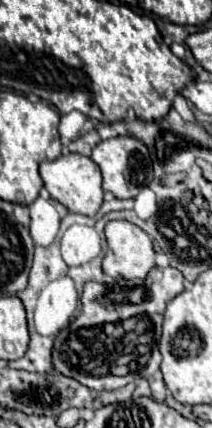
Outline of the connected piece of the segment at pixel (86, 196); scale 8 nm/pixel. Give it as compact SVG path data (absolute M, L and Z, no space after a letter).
M69 153L69 155L61 155L55 161L45 161L39 165L45 189L49 191L49 195L59 201L61 205L65 205L71 213L79 213L79 215L97 215L101 203L103 203L103 187L101 187L101 171L99 167L95 167L95 163L79 153Z

